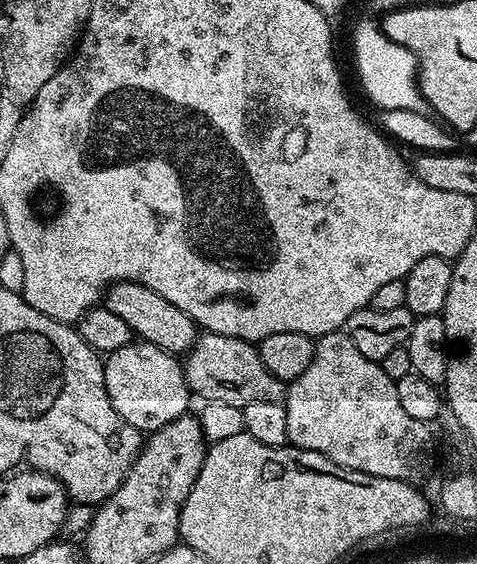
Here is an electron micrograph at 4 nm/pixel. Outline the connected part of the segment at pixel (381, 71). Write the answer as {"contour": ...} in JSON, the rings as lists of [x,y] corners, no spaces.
{"contour":[[[364,19],[352,35],[354,63],[358,79],[367,97],[381,110],[406,110],[424,115],[431,114],[431,107],[421,93],[419,63],[405,46],[386,37],[383,28],[372,19]]]}

